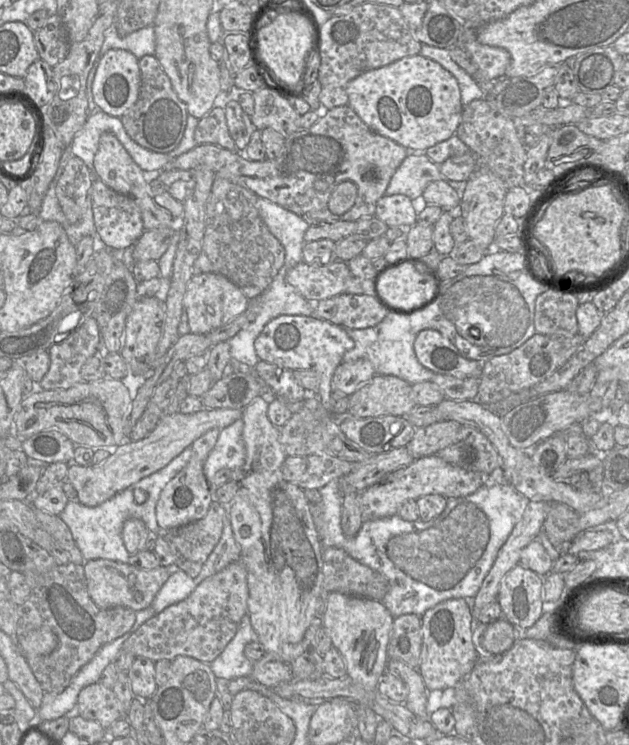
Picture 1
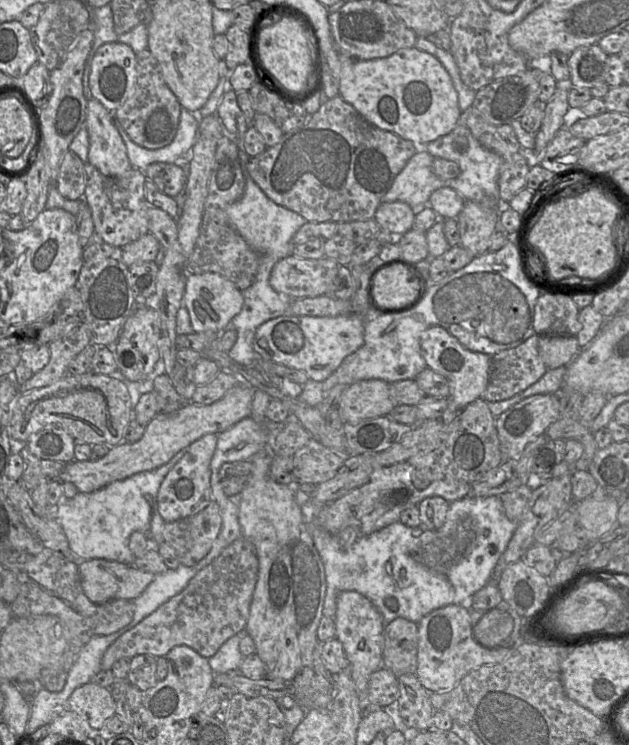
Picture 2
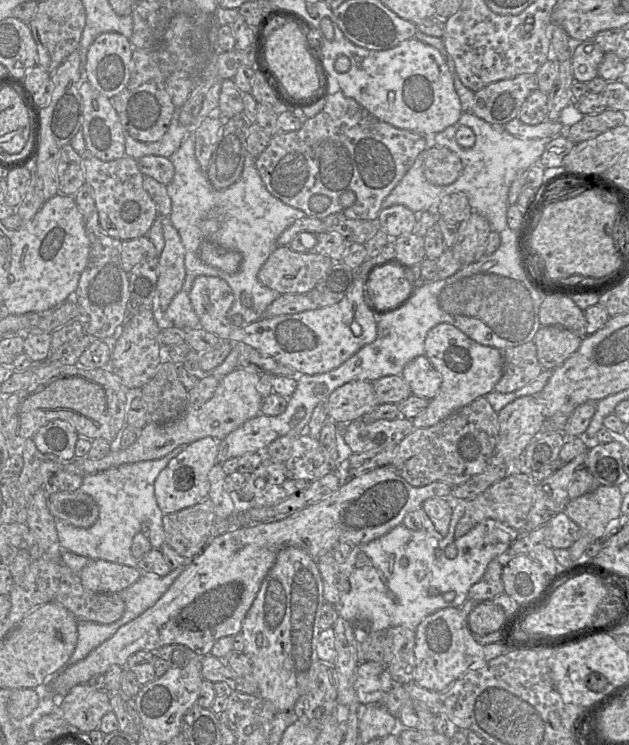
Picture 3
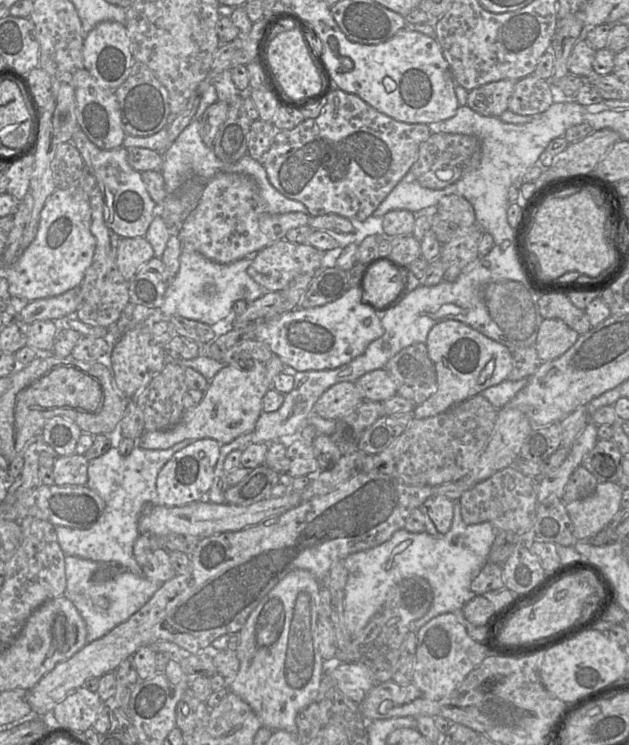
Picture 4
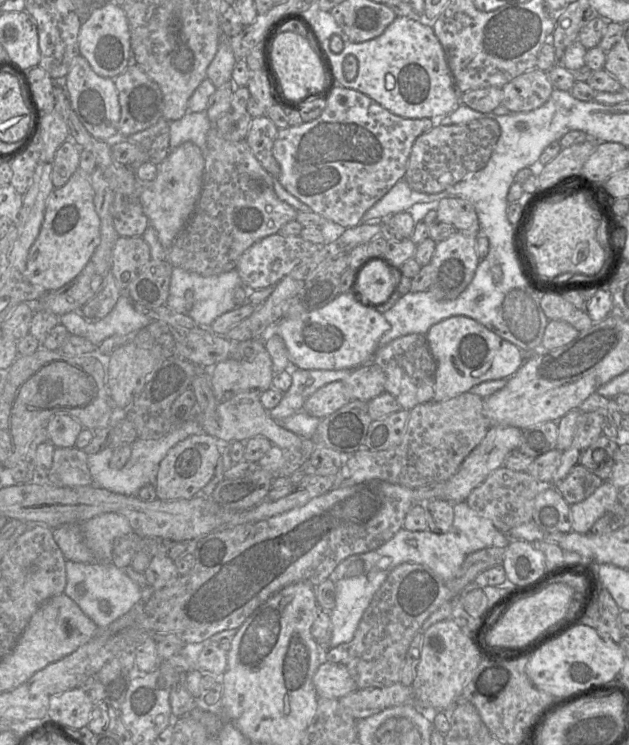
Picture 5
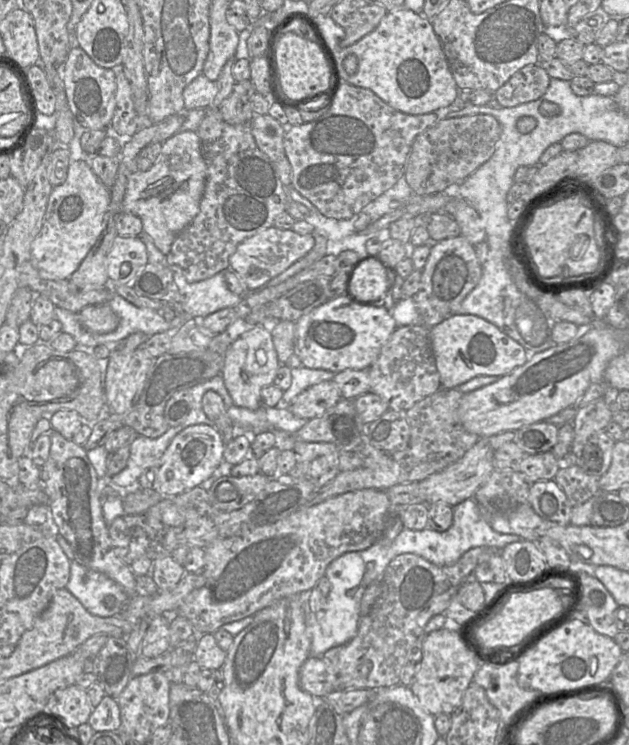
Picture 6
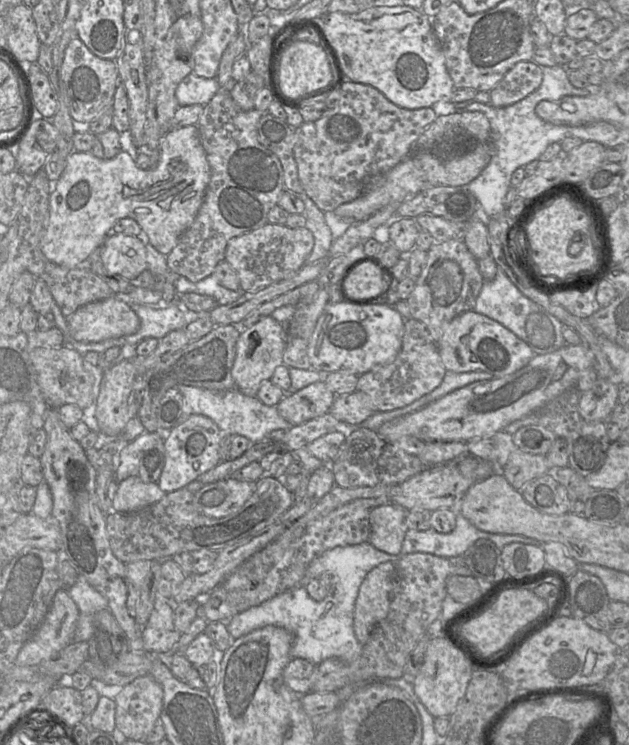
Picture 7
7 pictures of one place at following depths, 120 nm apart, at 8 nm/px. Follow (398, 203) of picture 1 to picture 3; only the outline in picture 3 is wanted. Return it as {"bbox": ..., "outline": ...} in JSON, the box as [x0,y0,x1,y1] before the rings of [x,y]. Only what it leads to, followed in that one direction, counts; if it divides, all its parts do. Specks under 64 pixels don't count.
{"bbox":[378,205,418,239],"outline":[[[393,205],[381,209],[378,213],[378,223],[391,239],[396,239],[401,235],[414,233],[418,214],[404,205]]]}

